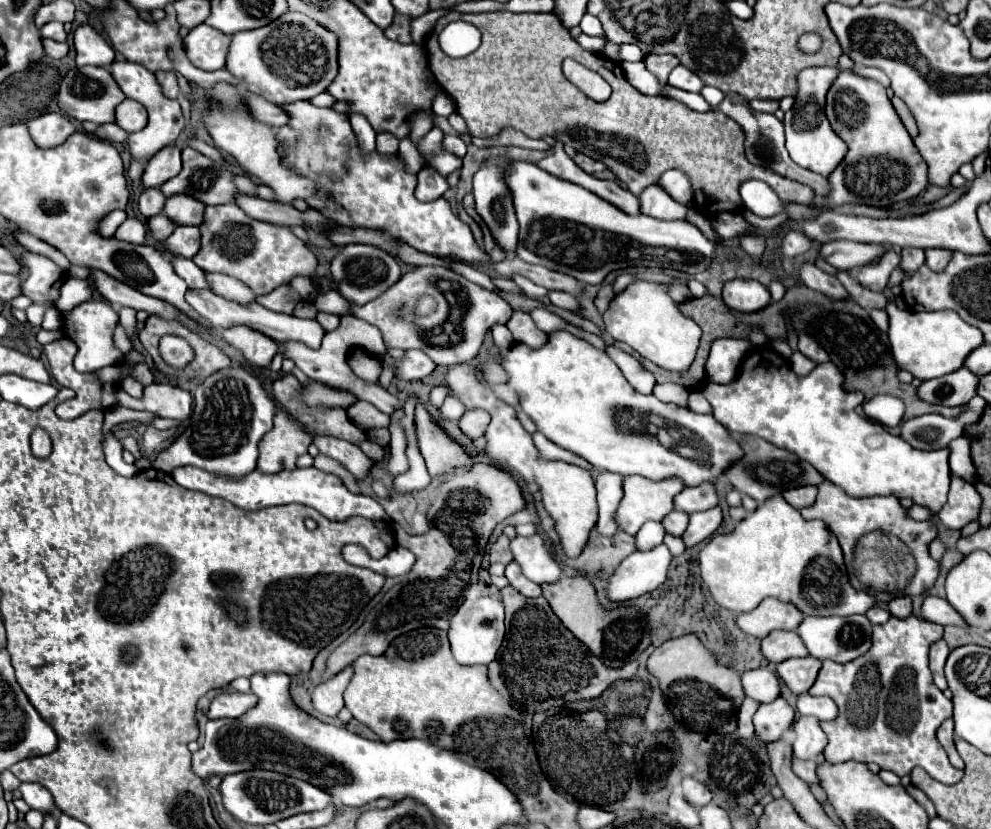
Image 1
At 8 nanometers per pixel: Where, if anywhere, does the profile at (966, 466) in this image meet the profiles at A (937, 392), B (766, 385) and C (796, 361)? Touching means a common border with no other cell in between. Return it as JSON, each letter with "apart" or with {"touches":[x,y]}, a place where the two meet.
{"A":"apart","B":{"touches":[948,461]},"C":"apart"}

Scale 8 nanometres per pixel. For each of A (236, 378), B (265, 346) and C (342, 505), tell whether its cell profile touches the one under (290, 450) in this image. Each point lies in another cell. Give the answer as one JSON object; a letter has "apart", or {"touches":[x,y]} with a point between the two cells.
{"A":{"touches":[263,436]},"B":"apart","C":{"touches":[275,472]}}

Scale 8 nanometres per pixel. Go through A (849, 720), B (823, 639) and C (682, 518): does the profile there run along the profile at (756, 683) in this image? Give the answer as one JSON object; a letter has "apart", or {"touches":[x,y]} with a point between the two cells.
{"A":"apart","B":"apart","C":"apart"}

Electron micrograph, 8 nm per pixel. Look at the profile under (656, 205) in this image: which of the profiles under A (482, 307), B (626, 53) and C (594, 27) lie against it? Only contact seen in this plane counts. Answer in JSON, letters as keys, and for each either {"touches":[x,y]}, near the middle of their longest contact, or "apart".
{"A":"apart","B":"apart","C":"apart"}

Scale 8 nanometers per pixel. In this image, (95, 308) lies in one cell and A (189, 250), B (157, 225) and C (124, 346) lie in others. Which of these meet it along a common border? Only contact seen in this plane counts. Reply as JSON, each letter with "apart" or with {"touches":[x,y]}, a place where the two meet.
{"A":"apart","B":"apart","C":{"touches":[113,341]}}

